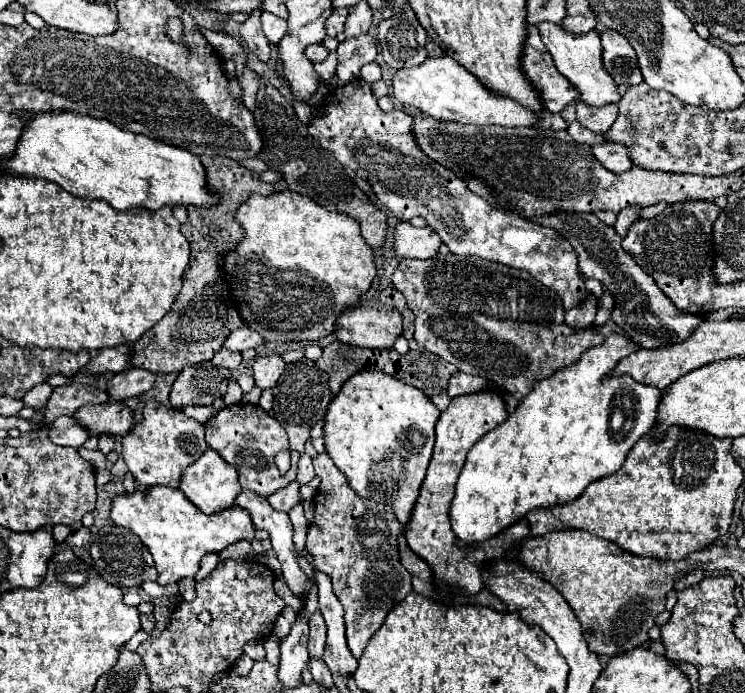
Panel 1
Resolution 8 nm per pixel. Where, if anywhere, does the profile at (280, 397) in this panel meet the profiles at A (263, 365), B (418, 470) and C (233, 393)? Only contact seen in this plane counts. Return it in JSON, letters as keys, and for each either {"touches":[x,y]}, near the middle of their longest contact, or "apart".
{"A":{"touches":[280,377]},"B":{"touches":[327,406]},"C":"apart"}

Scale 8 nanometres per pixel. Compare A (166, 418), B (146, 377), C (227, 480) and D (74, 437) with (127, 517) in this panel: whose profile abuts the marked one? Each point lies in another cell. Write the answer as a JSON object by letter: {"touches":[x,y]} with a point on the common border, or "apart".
{"A":{"touches":[161,485]},"B":"apart","C":{"touches":[198,507]},"D":"apart"}

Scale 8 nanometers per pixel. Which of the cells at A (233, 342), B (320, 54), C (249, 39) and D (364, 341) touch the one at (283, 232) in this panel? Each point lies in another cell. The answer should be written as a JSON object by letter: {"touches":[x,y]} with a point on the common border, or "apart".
{"A":{"touches":[257,331]},"B":"apart","C":"apart","D":{"touches":[343,312]}}

